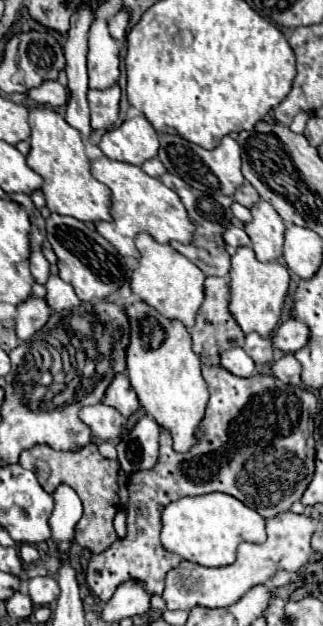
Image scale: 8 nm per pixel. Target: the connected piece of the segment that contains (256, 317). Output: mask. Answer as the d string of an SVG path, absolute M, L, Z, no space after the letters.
M247 246L237 248L237 252L231 256L231 270L229 270L229 310L239 324L239 328L249 334L257 332L259 336L267 338L277 322L283 308L283 298L289 288L289 272L279 262L259 262L255 258L255 252Z

